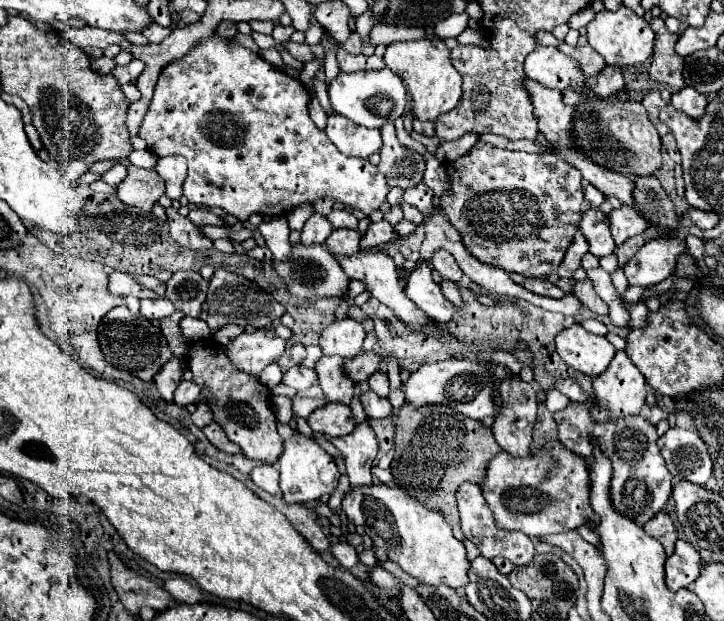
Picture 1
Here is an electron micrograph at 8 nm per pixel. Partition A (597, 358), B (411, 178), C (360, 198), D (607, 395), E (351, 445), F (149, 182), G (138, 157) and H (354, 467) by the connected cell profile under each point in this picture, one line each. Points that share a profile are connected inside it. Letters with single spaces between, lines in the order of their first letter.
A
B
C
D
E H
F
G

